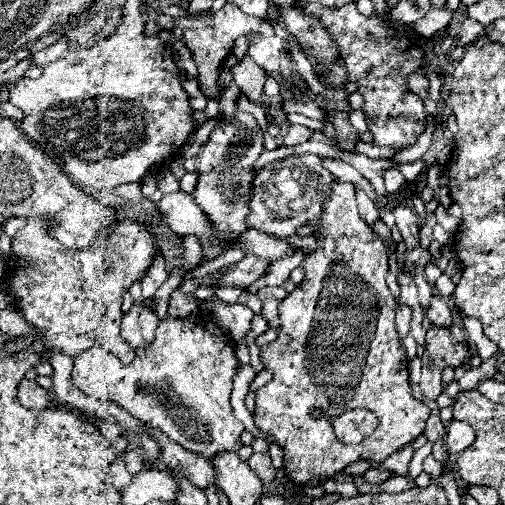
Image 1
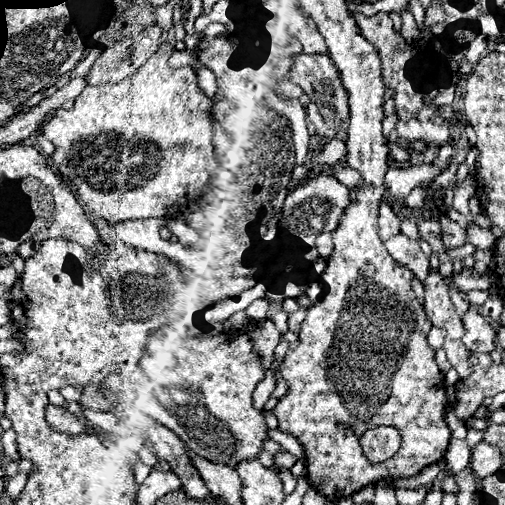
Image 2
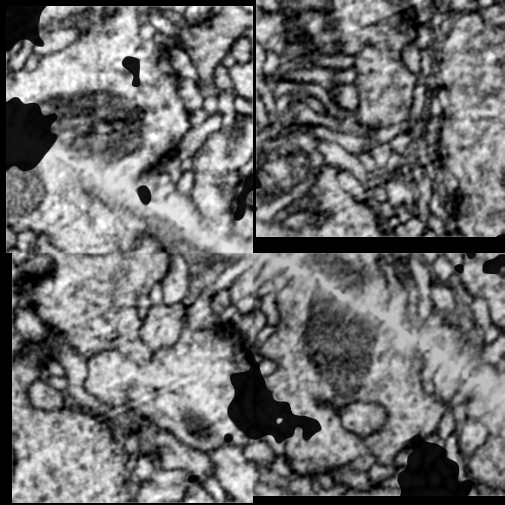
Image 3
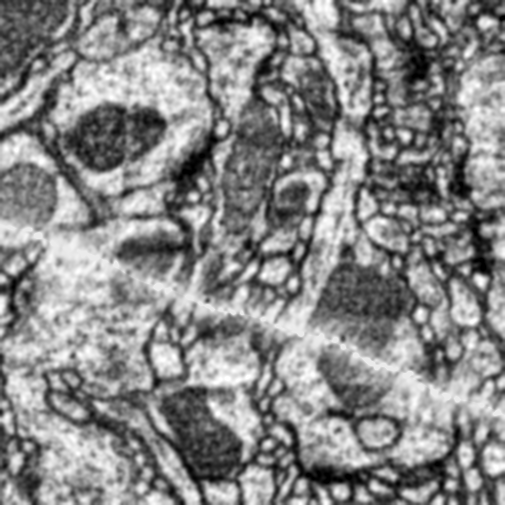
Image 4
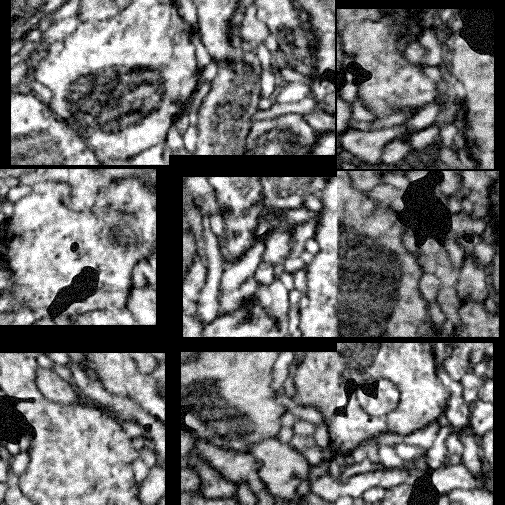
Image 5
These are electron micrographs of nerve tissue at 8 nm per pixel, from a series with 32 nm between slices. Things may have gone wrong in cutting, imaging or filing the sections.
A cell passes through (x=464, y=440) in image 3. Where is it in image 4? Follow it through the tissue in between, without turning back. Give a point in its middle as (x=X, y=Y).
(x=496, y=459)

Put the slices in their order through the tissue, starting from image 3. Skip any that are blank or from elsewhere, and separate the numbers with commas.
3, 1, 5, 2, 4

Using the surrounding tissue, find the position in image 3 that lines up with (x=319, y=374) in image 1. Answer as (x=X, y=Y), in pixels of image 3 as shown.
(x=320, y=362)

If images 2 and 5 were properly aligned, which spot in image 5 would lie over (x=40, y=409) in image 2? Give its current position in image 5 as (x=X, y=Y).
(x=32, y=375)

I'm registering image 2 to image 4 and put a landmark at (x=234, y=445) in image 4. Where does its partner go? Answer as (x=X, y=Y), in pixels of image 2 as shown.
(x=236, y=438)

